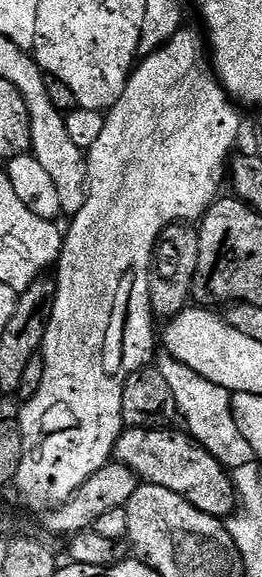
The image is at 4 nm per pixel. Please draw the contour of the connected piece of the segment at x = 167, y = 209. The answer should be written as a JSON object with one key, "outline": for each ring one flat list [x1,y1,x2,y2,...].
{"outline":[[189,27,179,29,176,35,167,45,162,45,153,53,137,62,136,68,131,73,128,83,124,87,124,95,105,114,106,122,104,131,100,131,100,139,92,143,88,151,86,162,90,172,90,194,75,217,69,222,62,243,62,255,56,266,56,303,52,307,52,319,48,323,46,338,40,350,40,356,44,359,44,380,40,383,40,391,31,401,25,402,21,407,22,414,16,417,22,426,24,435,24,459,20,463,16,489,19,489,34,505,39,505,42,511,49,511,59,505,63,505,81,487,85,481,92,479,100,467,111,464,114,456,114,448,118,442,118,436,123,431,122,400,124,399,124,387,126,380,141,369,151,364,154,353,154,324,156,318,150,308,150,270,154,260,154,246,158,244,158,236,170,225,179,223,194,223,194,220,205,218,206,210,214,204,219,196,218,188,222,185,222,164,231,160,235,152,234,144,242,133,242,117,239,106,235,104,226,88,218,81,212,72,211,62,208,60,208,45,201,36,197,37]]}

